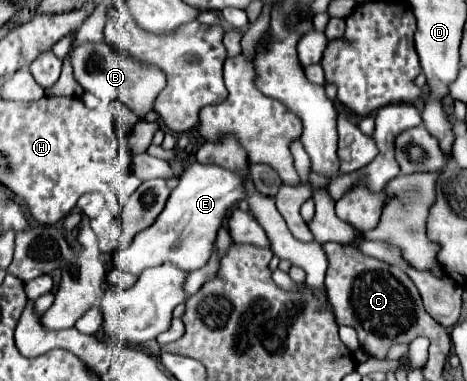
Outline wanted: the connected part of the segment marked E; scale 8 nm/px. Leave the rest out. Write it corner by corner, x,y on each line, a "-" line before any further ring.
198,161
190,163
180,175
180,183
172,191
158,221
140,231
130,247
116,253
116,267
134,275
140,275
152,265
160,265
160,261
172,261
180,265
180,269
192,271
204,267
214,251
218,229
224,225
224,221
228,221
230,211
238,205
238,201
248,197
248,187
244,181
244,175
220,165
204,165

